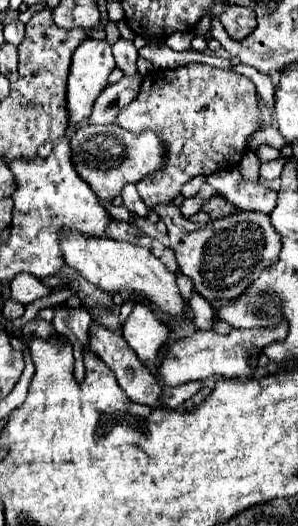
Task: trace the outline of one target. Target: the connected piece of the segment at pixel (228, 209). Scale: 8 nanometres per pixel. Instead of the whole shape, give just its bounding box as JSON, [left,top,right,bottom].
[201,196,237,220]

